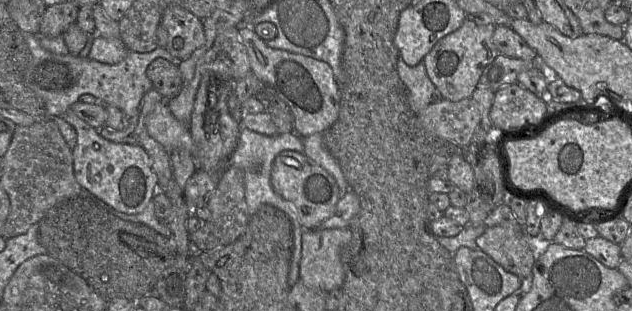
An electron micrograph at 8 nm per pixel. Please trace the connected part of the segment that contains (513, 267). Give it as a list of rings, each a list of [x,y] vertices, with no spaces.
[[[487,227],[476,244],[504,270],[517,275],[524,283],[531,282],[535,259],[522,227]]]

